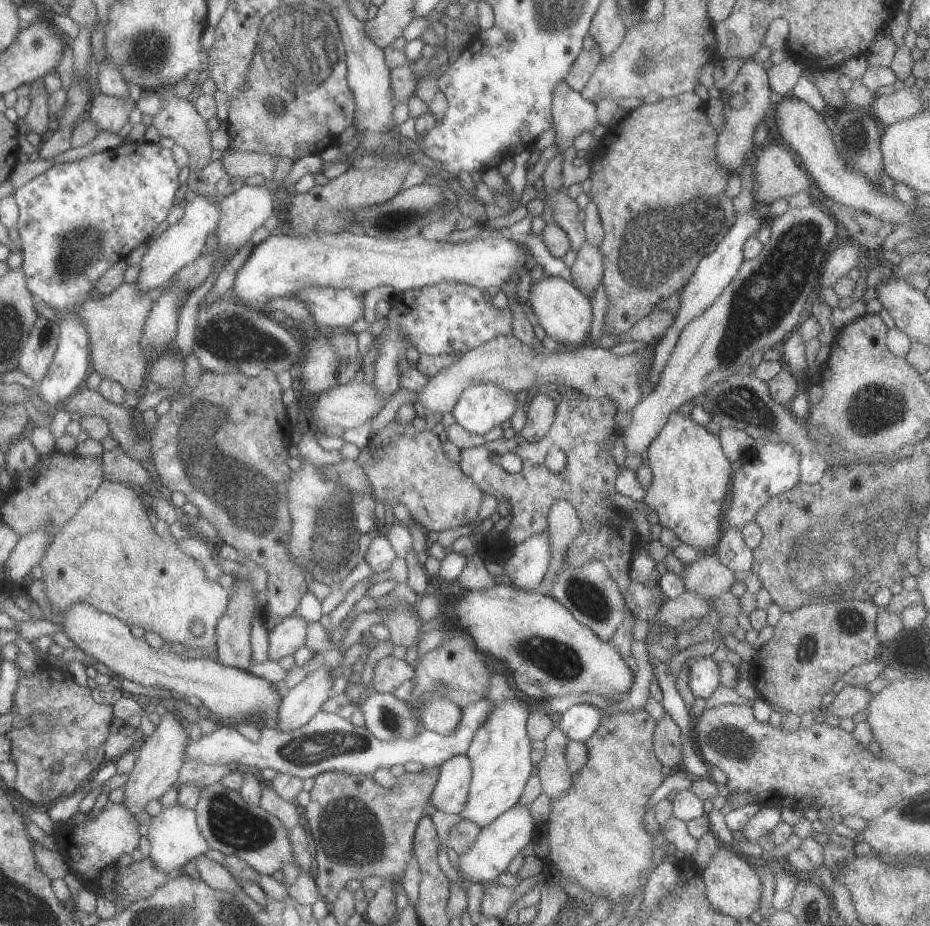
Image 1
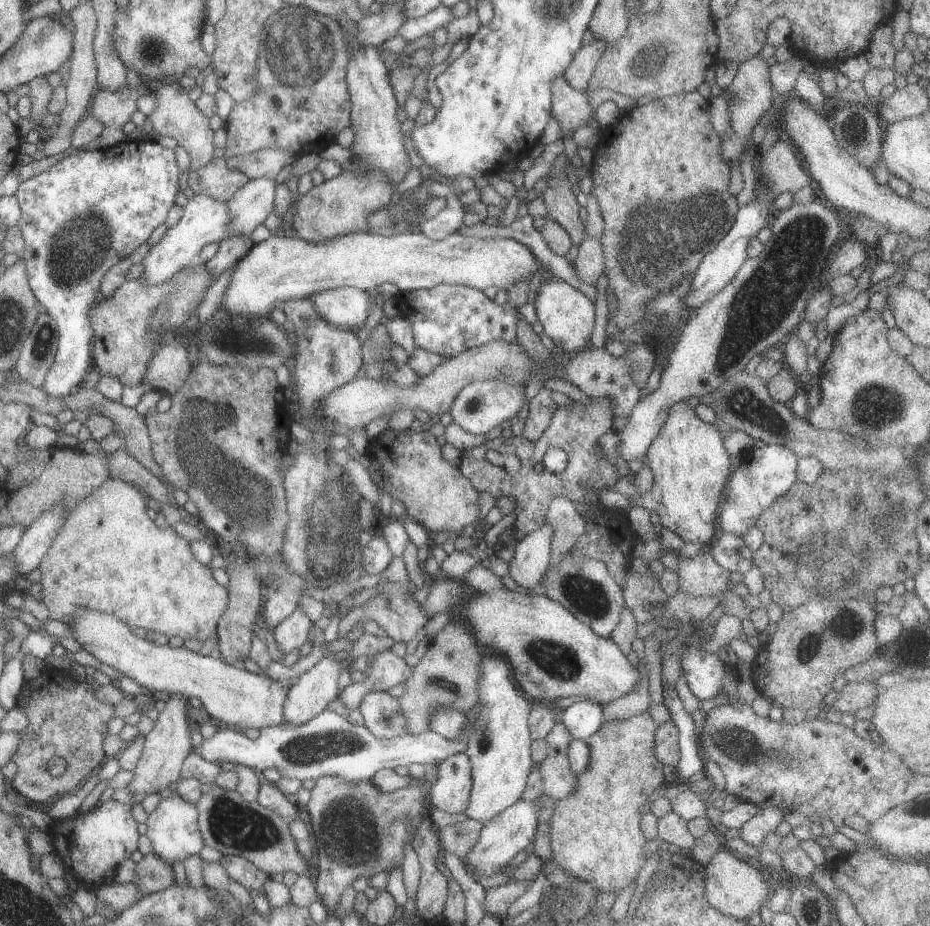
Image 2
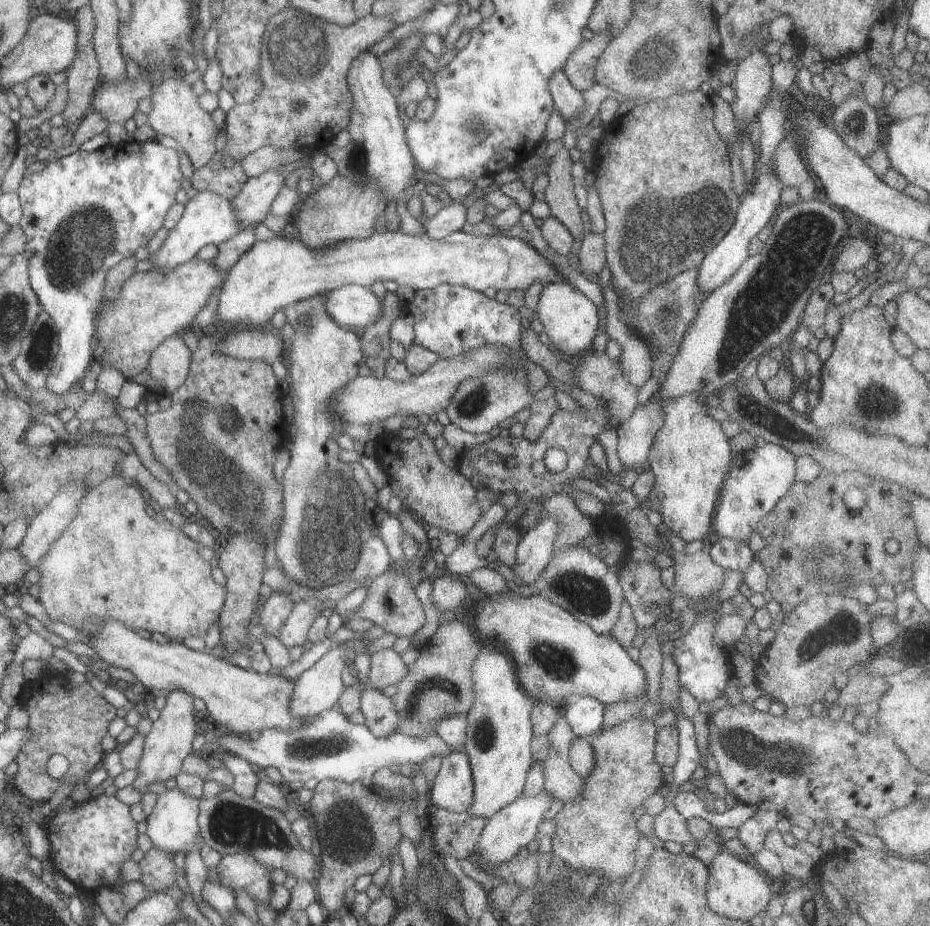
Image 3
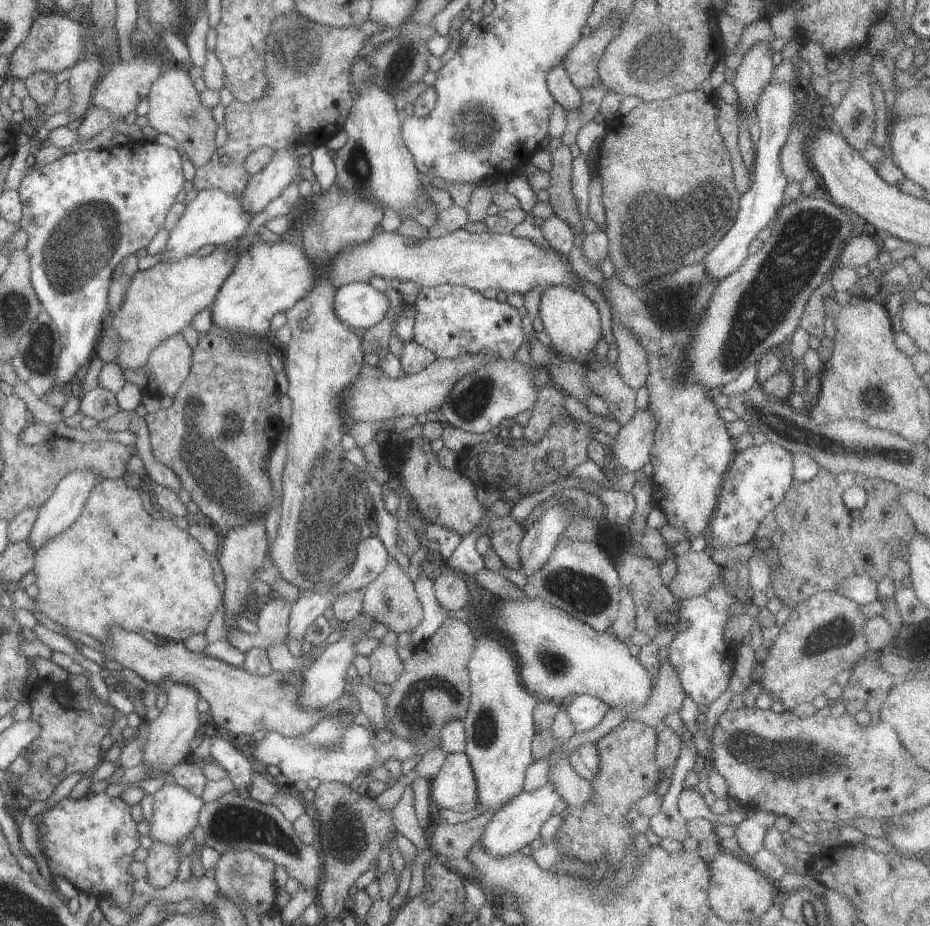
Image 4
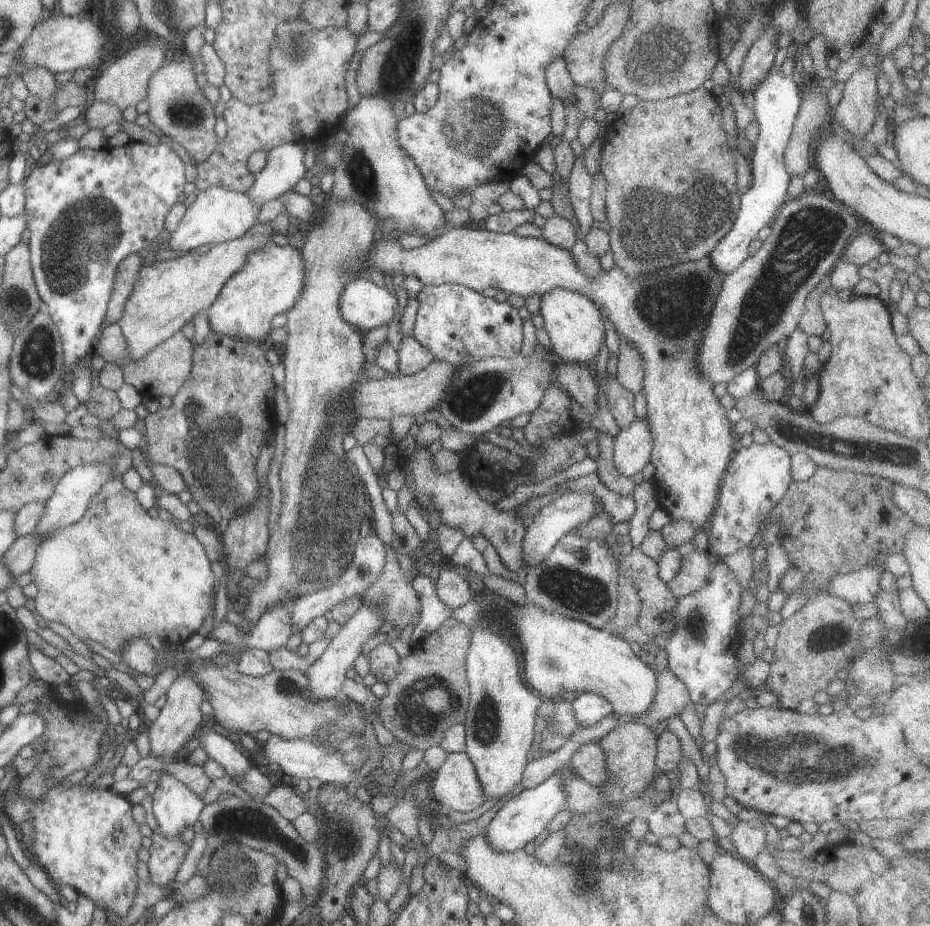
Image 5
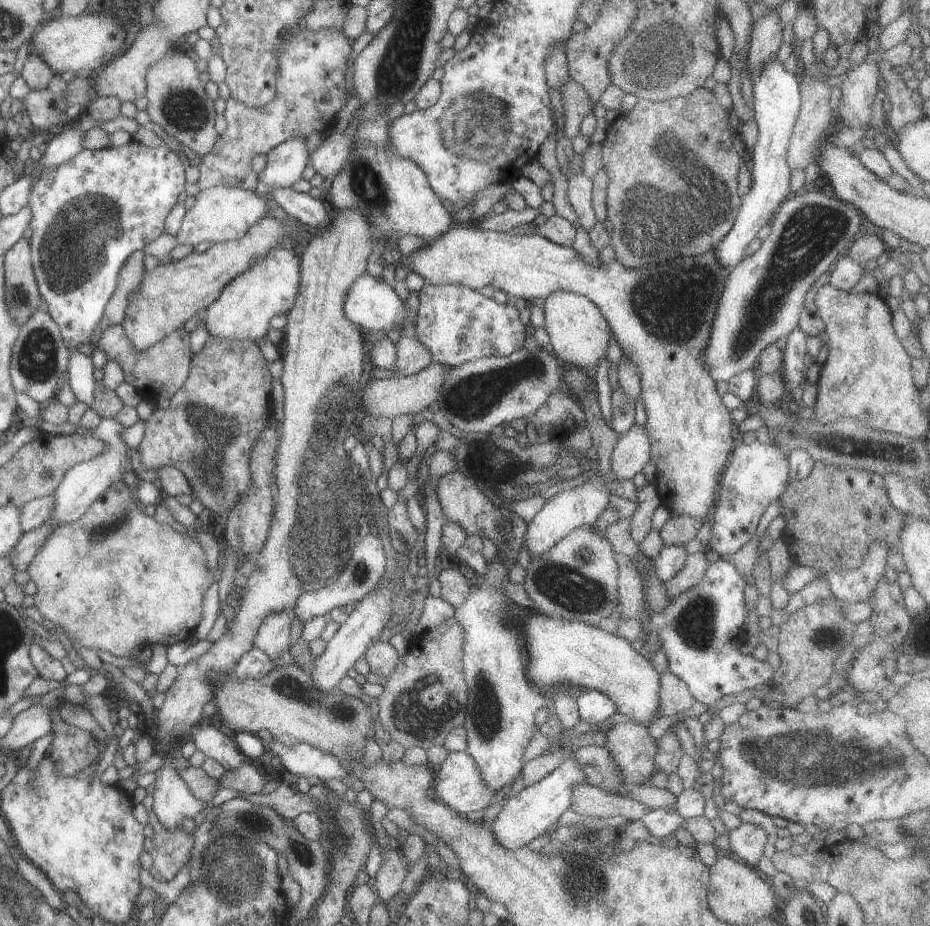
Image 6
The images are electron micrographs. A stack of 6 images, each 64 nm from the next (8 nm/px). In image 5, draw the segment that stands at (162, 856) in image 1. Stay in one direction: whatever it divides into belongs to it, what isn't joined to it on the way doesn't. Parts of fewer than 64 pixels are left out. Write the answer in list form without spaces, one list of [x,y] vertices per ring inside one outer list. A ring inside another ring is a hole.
[[[165,772],[150,797],[157,832],[170,839],[179,836],[183,828],[192,826],[205,806],[201,798]]]

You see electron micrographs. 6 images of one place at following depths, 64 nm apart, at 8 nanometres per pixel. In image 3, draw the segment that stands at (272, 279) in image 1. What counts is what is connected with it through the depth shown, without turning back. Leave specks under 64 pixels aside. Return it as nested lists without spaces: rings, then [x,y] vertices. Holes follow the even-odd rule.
[[[461,229],[440,239],[427,235],[406,235],[401,231],[373,231],[362,239],[345,239],[333,246],[311,250],[301,241],[275,236],[264,241],[255,241],[238,260],[225,272],[224,280],[218,294],[216,306],[217,320],[237,323],[247,327],[269,327],[268,321],[275,311],[281,310],[292,302],[306,299],[343,285],[359,285],[365,288],[375,281],[396,282],[398,286],[410,286],[417,289],[432,289],[441,283],[461,285],[477,292],[493,287],[497,291],[513,289],[524,291],[534,280],[543,284],[565,281],[550,264],[530,244],[521,239],[506,237],[503,234],[475,236]]]

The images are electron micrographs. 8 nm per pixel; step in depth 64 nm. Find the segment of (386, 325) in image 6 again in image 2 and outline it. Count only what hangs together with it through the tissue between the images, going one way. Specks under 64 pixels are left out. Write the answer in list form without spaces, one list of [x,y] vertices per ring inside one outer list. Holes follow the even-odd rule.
[[[353,287],[325,289],[308,298],[319,318],[330,325],[351,329],[367,316],[368,294]]]

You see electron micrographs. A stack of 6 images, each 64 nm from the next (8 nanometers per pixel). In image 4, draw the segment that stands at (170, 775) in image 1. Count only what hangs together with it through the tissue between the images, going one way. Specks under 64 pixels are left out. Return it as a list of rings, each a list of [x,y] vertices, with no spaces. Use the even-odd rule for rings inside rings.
[[[171,683],[163,691],[166,693],[165,706],[160,709],[157,718],[149,722],[146,742],[142,747],[142,765],[145,767],[147,778],[150,778],[152,773],[155,776],[164,776],[164,773],[170,773],[169,770],[172,767],[190,758],[189,744],[195,736],[195,730],[200,725],[195,705],[198,694],[190,686]]]

